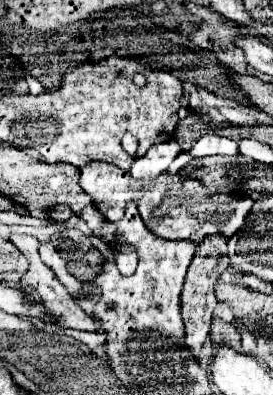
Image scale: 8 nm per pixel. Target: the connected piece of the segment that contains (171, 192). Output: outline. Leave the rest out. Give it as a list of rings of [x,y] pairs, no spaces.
[[[91,161],[81,168],[79,184],[85,188],[87,194],[91,194],[93,204],[101,208],[103,216],[109,222],[119,222],[124,216],[125,204],[129,200],[135,200],[145,226],[163,240],[201,242],[201,238],[213,233],[230,238],[242,228],[251,206],[255,203],[250,198],[213,192],[205,188],[199,180],[179,174],[177,176],[161,174],[157,178],[135,180],[129,172],[117,168],[115,164],[102,161]]]

